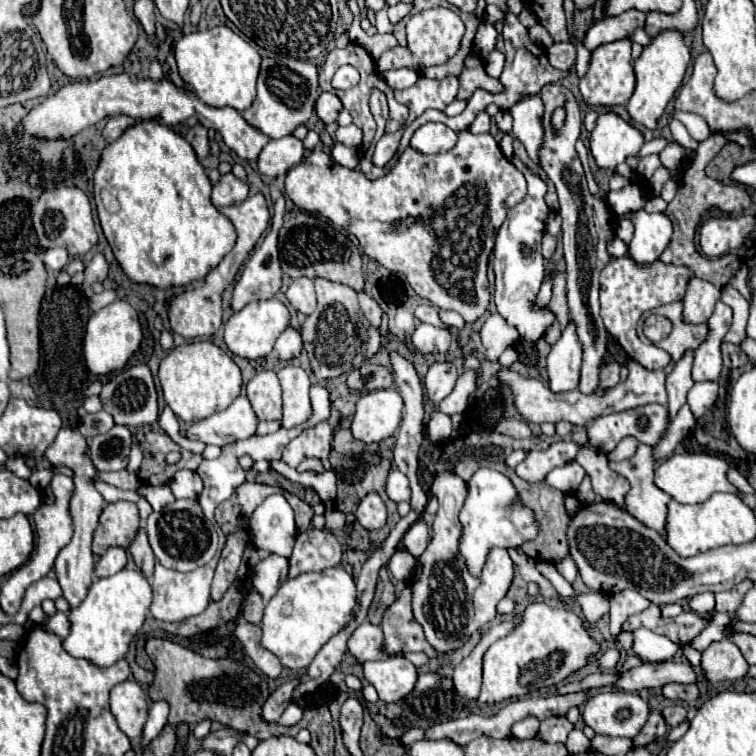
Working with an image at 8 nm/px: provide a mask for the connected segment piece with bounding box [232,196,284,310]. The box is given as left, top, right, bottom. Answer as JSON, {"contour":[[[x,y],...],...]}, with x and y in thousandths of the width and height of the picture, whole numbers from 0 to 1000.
{"contour":[[[370,259],[362,270],[362,286],[360,286],[357,307],[349,312],[344,328],[336,331],[333,339],[328,341],[328,347],[325,347],[320,362],[317,362],[317,370],[310,378],[310,392],[307,392],[307,407],[310,410],[320,410],[331,399],[354,397],[370,384],[370,378],[373,378],[373,354],[370,354],[370,339],[368,339],[368,304],[373,302],[373,288],[376,288],[376,259]]]}

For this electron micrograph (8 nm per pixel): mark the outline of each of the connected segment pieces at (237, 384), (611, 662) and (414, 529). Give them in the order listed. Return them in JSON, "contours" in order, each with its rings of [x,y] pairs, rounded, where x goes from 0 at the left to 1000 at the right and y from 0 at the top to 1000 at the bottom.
{"contours":[[[[275,450],[228,460],[212,479],[209,500],[222,537],[243,558],[262,558],[280,550],[283,545],[302,540],[320,513],[320,495],[312,479]]],[[[810,857],[810,860],[803,860],[794,866],[794,881],[796,884],[804,884],[804,886],[812,886],[817,873],[820,873],[820,860],[817,857]]],[[[553,688],[536,706],[533,712],[533,721],[542,733],[549,738],[558,734],[558,730],[563,726],[569,702],[562,690]]]]}

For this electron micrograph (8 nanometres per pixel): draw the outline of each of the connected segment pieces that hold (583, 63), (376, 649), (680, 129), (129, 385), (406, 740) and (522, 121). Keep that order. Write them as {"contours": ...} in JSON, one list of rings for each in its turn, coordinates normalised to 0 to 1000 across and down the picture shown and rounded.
{"contours":[[[[765,61],[765,77],[762,77],[762,98],[770,103],[778,95],[778,66],[772,61]]],[[[487,820],[479,823],[466,844],[460,847],[460,860],[476,873],[511,873],[516,865],[508,860],[508,836],[503,828],[489,825]]],[[[889,159],[889,161],[886,161],[886,172],[889,172],[889,183],[892,183],[899,193],[921,198],[923,188],[921,188],[921,185],[915,185],[915,180],[910,177],[910,172],[907,172],[897,159]]],[[[180,481],[159,489],[146,505],[138,508],[132,529],[138,534],[138,542],[151,550],[153,561],[164,563],[188,563],[188,561],[204,561],[209,556],[209,524],[201,492],[196,481]]],[[[545,963],[542,968],[537,968],[532,976],[511,976],[511,981],[529,981],[529,984],[537,984],[537,987],[542,987],[545,981],[553,981],[553,979],[558,979],[561,976],[561,966],[558,963]]],[[[709,124],[709,130],[696,130],[693,135],[685,135],[675,146],[675,151],[680,156],[677,177],[693,190],[701,212],[714,217],[712,198],[717,196],[720,188],[720,169],[717,169],[720,138],[714,135],[714,127]]]]}

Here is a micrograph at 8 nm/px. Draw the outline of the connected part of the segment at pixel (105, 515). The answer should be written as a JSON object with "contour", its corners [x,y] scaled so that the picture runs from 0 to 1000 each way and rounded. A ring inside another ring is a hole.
{"contour":[[[156,661],[138,669],[130,698],[124,704],[122,730],[138,733],[143,722],[169,725],[185,701],[183,669],[177,664]]]}

